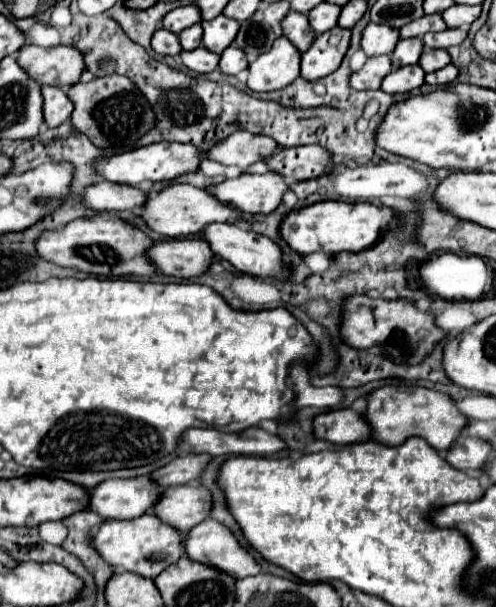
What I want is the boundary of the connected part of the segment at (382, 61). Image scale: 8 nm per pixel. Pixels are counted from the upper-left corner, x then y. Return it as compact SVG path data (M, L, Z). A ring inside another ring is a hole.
M372 56L366 60L366 64L354 72L348 80L350 88L354 90L376 90L380 88L382 78L392 70L390 56Z

